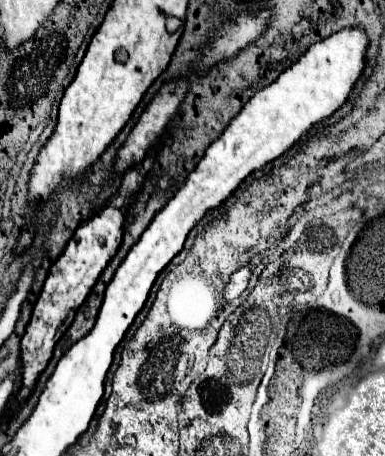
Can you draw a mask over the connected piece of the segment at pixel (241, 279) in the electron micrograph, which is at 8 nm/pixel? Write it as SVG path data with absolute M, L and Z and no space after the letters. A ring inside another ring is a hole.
M247 263L247 265L241 265L241 267L231 275L231 281L227 283L225 293L223 293L225 301L231 301L231 299L239 297L239 295L247 289L251 273L253 273L253 265L249 265L249 263Z

